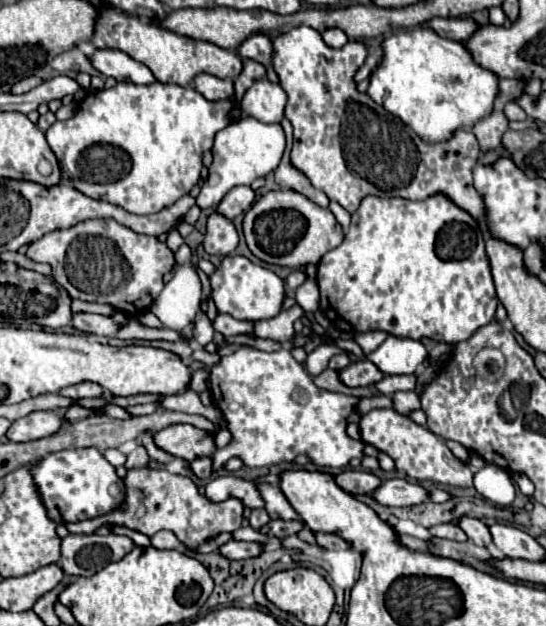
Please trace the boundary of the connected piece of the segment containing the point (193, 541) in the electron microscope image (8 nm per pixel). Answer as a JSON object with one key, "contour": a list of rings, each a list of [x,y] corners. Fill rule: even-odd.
{"contour":[[[131,469],[125,477],[127,487],[127,501],[117,515],[117,511],[103,515],[101,519],[85,521],[85,523],[69,523],[67,531],[69,535],[91,535],[95,529],[99,529],[101,523],[115,523],[129,527],[133,531],[139,531],[143,535],[155,535],[161,529],[173,531],[175,537],[185,543],[187,547],[197,547],[207,539],[217,537],[223,531],[235,531],[241,527],[243,519],[243,505],[235,499],[223,501],[223,503],[211,503],[207,501],[199,491],[197,485],[183,475],[173,475],[165,469]]]}

